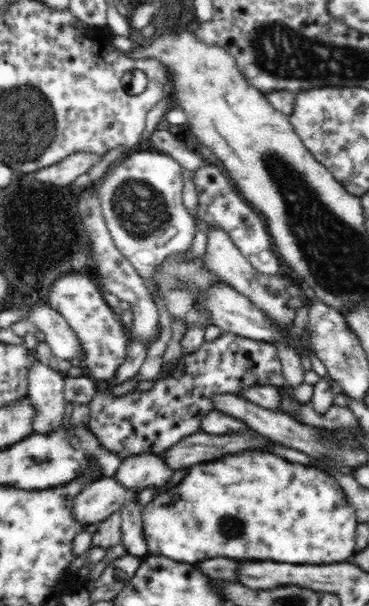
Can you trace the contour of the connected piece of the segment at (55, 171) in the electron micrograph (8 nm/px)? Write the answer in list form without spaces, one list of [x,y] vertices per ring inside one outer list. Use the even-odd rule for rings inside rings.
[[[77,152],[50,167],[39,169],[34,173],[34,177],[42,183],[60,185],[60,187],[70,186],[76,177],[82,175],[82,173],[89,173],[89,169],[96,165],[101,158],[102,156]]]

